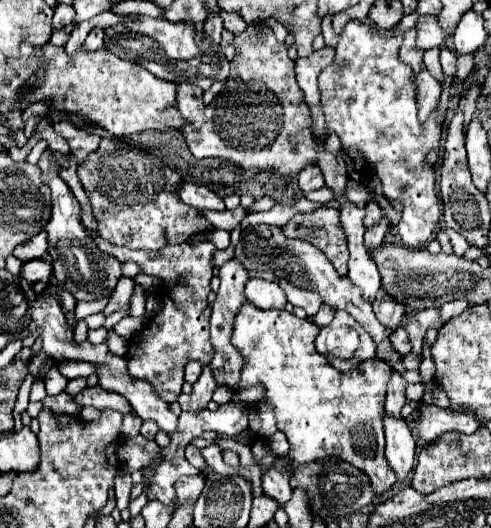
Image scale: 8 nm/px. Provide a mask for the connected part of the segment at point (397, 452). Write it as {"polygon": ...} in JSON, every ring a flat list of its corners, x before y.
{"polygon":[[384,411,384,433,386,433,386,459,392,471,396,473,398,483,402,483,414,467,416,441,412,439,408,425,400,419,392,419,386,411]]}

